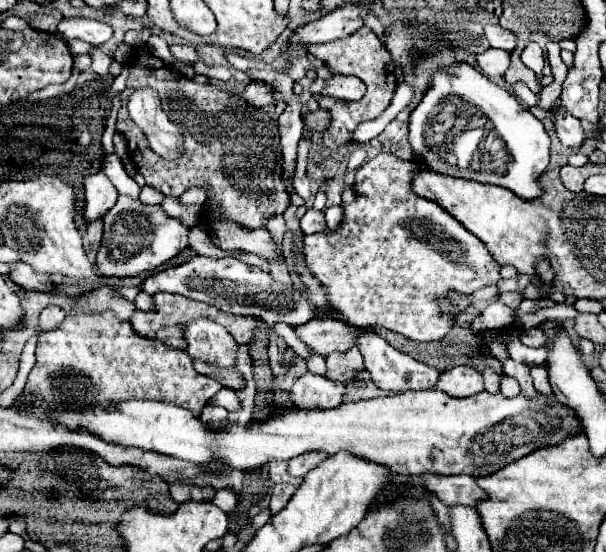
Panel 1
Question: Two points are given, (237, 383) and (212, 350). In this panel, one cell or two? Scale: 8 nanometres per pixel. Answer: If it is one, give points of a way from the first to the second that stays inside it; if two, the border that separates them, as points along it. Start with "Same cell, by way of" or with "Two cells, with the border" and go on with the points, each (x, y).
Two cells, with the border (193, 361), (202, 361), (208, 363), (209, 365), (219, 366), (221, 367), (221, 369), (236, 368)

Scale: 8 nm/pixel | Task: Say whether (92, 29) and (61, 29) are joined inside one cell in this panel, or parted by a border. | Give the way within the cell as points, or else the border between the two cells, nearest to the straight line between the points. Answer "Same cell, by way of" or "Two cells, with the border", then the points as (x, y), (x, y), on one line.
Same cell, by way of (76, 28)

